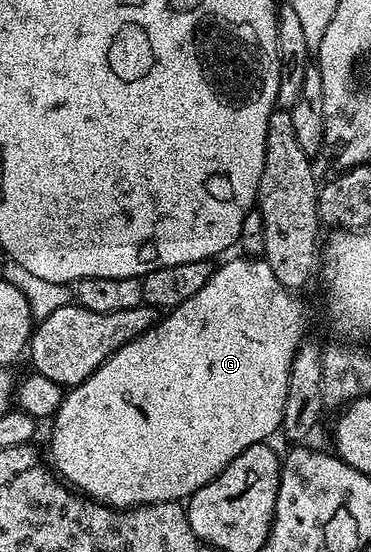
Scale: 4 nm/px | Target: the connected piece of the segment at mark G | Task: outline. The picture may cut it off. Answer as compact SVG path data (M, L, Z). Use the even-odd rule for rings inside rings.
M232 259L221 267L219 264L213 270L210 281L206 281L206 285L202 285L202 289L198 289L198 293L194 293L190 301L182 301L182 305L171 308L165 314L168 315L165 319L164 316L157 318L156 324L150 330L142 333L134 341L122 345L122 349L115 351L85 383L78 384L65 394L50 423L52 426L50 463L73 488L79 489L89 499L95 499L105 507L117 509L141 507L147 503L174 503L187 500L195 491L202 489L202 485L218 477L218 473L222 473L222 469L226 469L226 465L230 465L230 461L234 461L238 453L250 449L250 445L255 443L271 440L271 435L280 431L282 413L286 405L286 383L290 381L290 365L294 361L294 353L306 339L304 307L296 300L299 298L293 292L287 291L270 270L265 270L261 279L244 279L245 260L240 259Z

